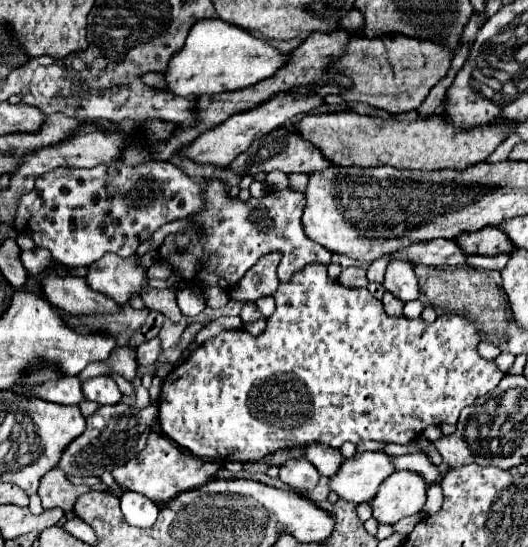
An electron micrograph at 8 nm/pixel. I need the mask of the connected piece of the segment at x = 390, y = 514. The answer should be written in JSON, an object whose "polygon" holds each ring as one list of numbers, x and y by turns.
{"polygon":[[395,471,389,475,371,501,373,519,379,525,393,525,409,515,415,515,425,505,427,483,411,471]]}

